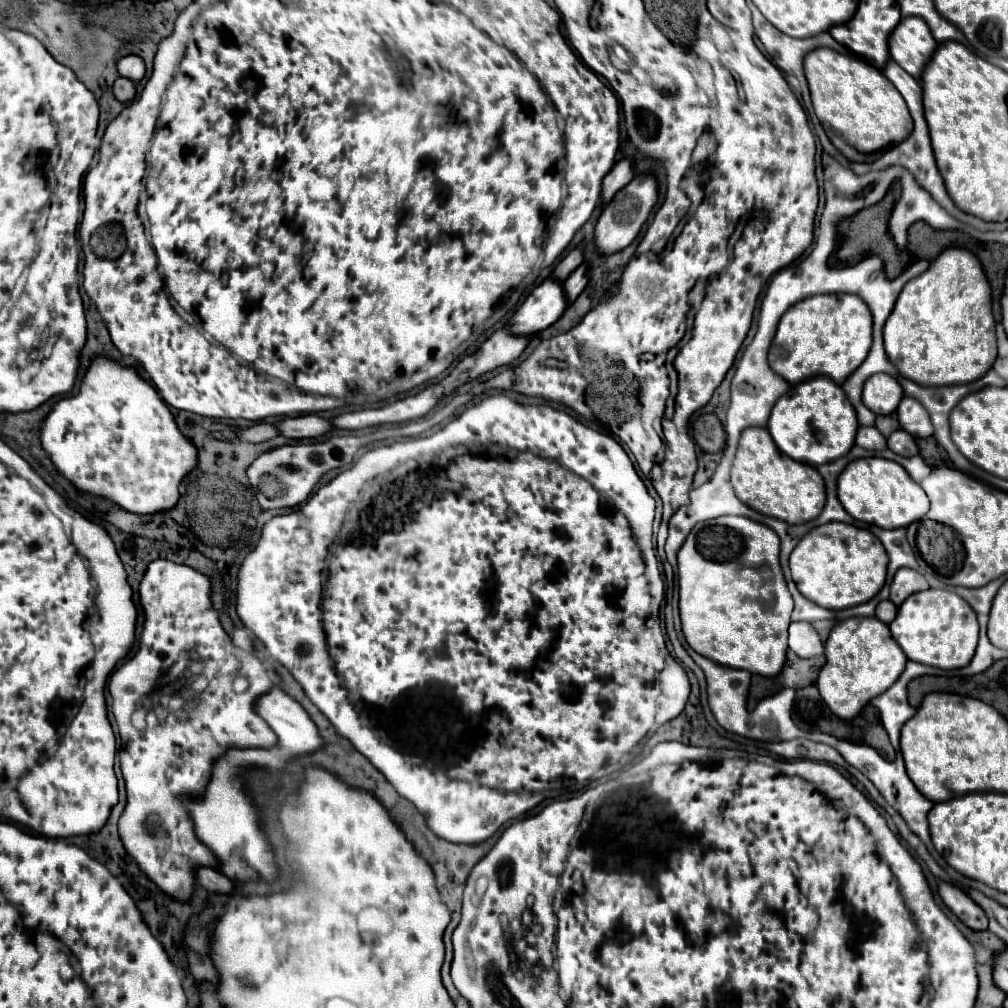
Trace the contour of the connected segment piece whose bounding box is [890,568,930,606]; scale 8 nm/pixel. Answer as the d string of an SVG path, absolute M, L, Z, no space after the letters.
M902 568L896 572L892 584L890 584L890 600L900 606L910 594L914 592L920 592L920 590L926 590L930 588L926 578L922 574L918 574L916 570L912 568Z

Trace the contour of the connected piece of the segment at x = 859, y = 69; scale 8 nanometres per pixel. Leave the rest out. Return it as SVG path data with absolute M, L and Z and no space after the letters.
M816 48L804 58L804 74L818 120L826 124L824 128L830 142L848 160L860 162L866 154L898 144L910 134L912 118L904 98L886 82L886 76L868 62L832 48Z

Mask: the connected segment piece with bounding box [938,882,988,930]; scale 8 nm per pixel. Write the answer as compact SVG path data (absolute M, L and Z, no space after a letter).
M938 882L938 896L950 908L950 912L956 914L958 920L962 920L968 928L972 928L972 930L988 928L988 918L986 918L984 910L960 888L956 888L948 882Z

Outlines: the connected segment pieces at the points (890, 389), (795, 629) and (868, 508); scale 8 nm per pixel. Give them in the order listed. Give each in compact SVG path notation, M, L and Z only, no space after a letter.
M874 374L866 380L862 400L874 414L892 414L898 408L904 392L890 374Z
M792 622L790 624L788 644L790 644L790 650L794 650L800 658L820 656L824 652L818 632L806 622Z
M874 456L852 460L844 468L838 478L838 500L854 520L880 528L906 528L910 522L922 518L930 506L922 486L916 484L900 464Z

